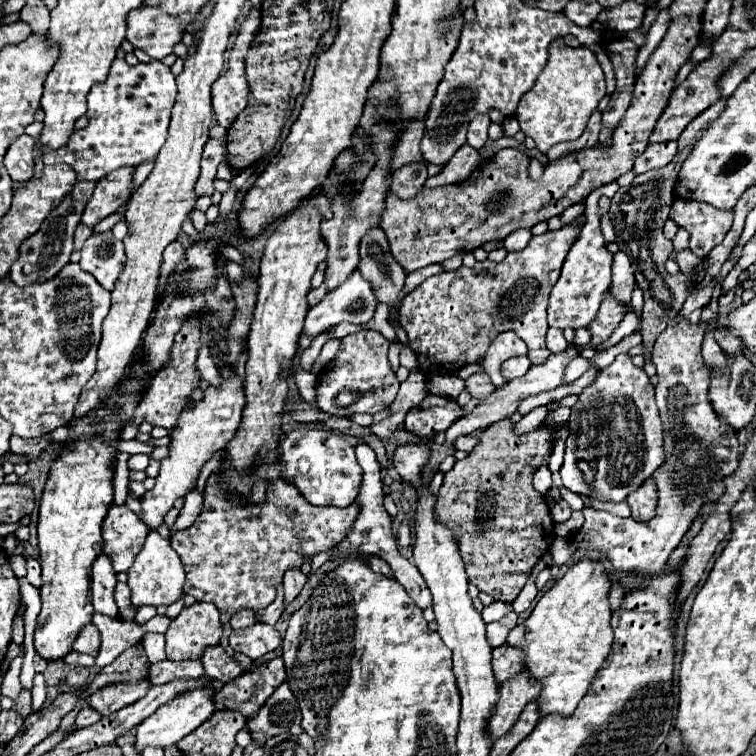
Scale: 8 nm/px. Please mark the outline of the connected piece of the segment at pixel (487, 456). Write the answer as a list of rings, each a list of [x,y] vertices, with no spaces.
[[[503,419],[485,427],[477,447],[465,459],[457,461],[443,477],[443,485],[437,493],[435,519],[447,525],[447,529],[457,537],[459,555],[465,563],[469,583],[491,595],[495,601],[513,601],[521,593],[529,571],[555,539],[555,523],[551,519],[547,499],[533,487],[533,475],[539,467],[549,463],[555,443],[557,431],[551,425],[541,425],[529,433],[517,435],[515,423],[511,419]]]

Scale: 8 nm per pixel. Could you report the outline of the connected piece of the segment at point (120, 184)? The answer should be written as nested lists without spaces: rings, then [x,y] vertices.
[[[117,169],[97,181],[91,201],[87,203],[81,215],[81,221],[87,227],[95,227],[103,217],[115,213],[119,207],[123,207],[129,201],[131,175],[133,175],[133,169]]]

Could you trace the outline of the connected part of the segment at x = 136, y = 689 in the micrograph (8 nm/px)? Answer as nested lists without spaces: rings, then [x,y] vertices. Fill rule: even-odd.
[[[141,681],[139,685],[109,685],[107,689],[101,689],[89,697],[89,707],[101,715],[109,715],[145,697],[149,687],[149,681]]]

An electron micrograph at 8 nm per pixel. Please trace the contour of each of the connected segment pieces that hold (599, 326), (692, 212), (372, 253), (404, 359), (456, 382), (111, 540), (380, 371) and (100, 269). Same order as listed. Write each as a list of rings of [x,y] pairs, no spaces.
[[[611,289],[603,295],[603,301],[601,301],[601,307],[595,315],[595,319],[587,325],[587,331],[591,333],[591,341],[589,345],[591,347],[599,347],[603,341],[607,341],[611,337],[611,333],[617,329],[617,325],[621,323],[621,319],[625,317],[627,313],[627,305],[619,303]]]
[[[675,199],[671,205],[671,219],[689,231],[689,249],[697,257],[707,257],[709,251],[719,245],[731,229],[733,209],[715,209],[699,201]]]
[[[381,227],[369,229],[369,233],[361,239],[359,249],[361,249],[359,271],[371,283],[375,299],[379,303],[385,303],[391,307],[389,323],[395,329],[399,341],[405,343],[407,335],[405,335],[405,329],[399,325],[399,319],[395,313],[395,303],[399,299],[407,273],[403,273],[401,265],[391,257],[387,239],[385,239],[385,233]]]
[[[405,346],[402,348],[400,357],[400,366],[404,366],[408,368],[410,371],[417,367],[417,355],[413,353],[409,346]]]
[[[447,375],[447,377],[433,377],[433,381],[427,383],[429,393],[441,395],[447,399],[457,399],[457,395],[465,389],[465,381],[459,379],[457,375]]]
[[[109,505],[109,511],[103,521],[103,553],[111,559],[113,569],[127,571],[135,553],[143,547],[149,529],[143,529],[139,517],[129,511],[125,505]]]
[[[357,331],[343,339],[337,357],[325,367],[317,385],[317,405],[329,415],[349,417],[353,413],[377,413],[389,407],[399,381],[387,359],[389,339],[377,331]]]
[[[111,231],[91,235],[81,249],[79,265],[111,291],[125,265],[123,243],[117,241]]]

